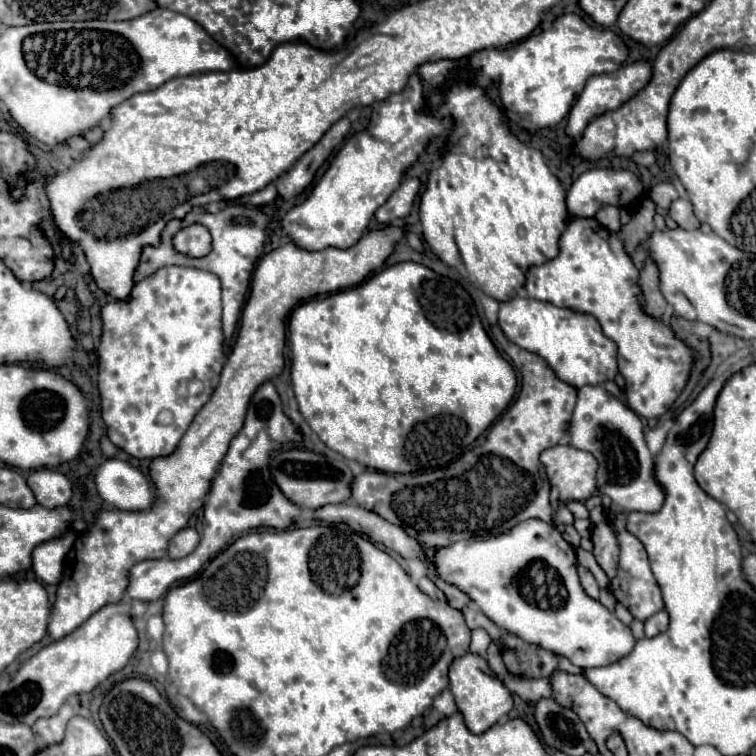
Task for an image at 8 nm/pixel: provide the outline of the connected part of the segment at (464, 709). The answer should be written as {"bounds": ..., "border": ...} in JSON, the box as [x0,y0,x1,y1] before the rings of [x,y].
{"bounds":[449,653,513,733],"border":[[[467,653],[459,659],[453,661],[449,669],[449,683],[451,683],[451,693],[455,697],[457,709],[465,719],[465,725],[471,733],[483,733],[491,725],[495,725],[501,717],[505,717],[513,709],[513,699],[511,693],[503,687],[503,683],[493,675],[485,663],[483,657]]]}

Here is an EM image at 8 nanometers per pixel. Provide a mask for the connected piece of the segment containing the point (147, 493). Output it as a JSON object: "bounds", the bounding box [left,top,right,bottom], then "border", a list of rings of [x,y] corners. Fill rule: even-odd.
{"bounds":[95,461,153,511],"border":[[[103,461],[95,483],[101,499],[119,511],[147,511],[153,505],[151,481],[127,461]]]}

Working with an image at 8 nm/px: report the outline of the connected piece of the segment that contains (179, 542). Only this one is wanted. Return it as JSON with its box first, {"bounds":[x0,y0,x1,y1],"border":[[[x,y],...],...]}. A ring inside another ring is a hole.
{"bounds":[169,527,199,559],"border":[[[185,527],[171,539],[171,543],[169,543],[169,557],[171,559],[187,557],[197,545],[199,545],[199,533],[193,527]]]}

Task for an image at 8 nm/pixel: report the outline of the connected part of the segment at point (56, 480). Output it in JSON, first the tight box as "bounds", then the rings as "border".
{"bounds":[27,469,73,509],"border":[[[51,469],[33,471],[27,477],[27,483],[37,497],[37,503],[47,509],[65,507],[71,501],[71,495],[73,495],[71,483],[59,471],[51,471]]]}

